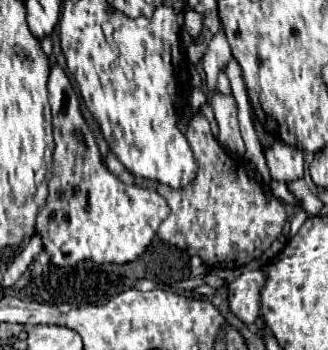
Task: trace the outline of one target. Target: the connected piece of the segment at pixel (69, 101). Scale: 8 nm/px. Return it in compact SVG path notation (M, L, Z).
M58 65L52 67L50 71L48 91L50 91L56 149L54 149L54 167L50 177L50 193L44 207L38 211L36 233L42 237L42 243L50 255L50 261L58 267L70 267L84 259L92 259L94 263L130 263L144 253L144 249L150 245L152 237L156 235L160 223L168 217L170 213L168 203L154 189L124 185L120 179L116 179L116 175L112 175L106 169L104 161L100 159L94 135L82 117L76 91L70 79L66 77L66 73Z

